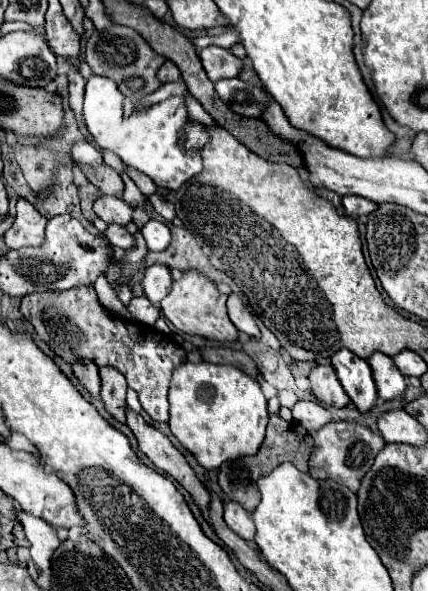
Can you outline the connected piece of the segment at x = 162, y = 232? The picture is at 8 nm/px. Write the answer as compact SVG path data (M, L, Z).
M150 219L144 229L142 235L146 239L146 245L150 251L162 251L170 245L170 229L166 223L158 221L158 219Z

